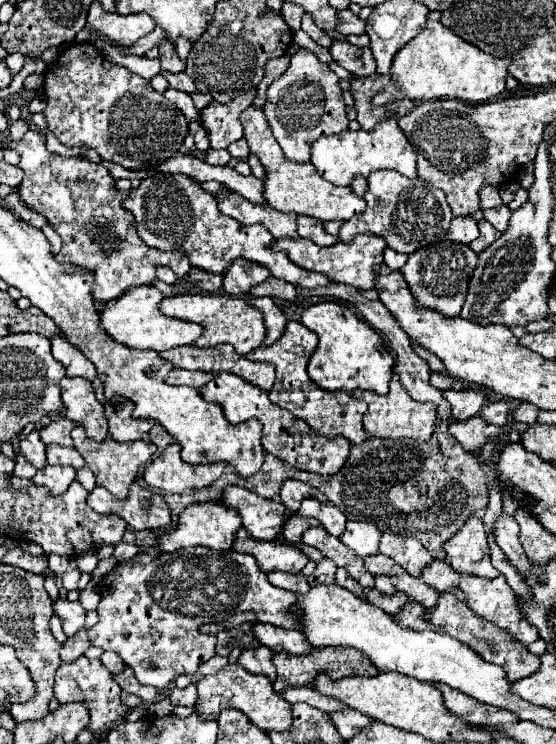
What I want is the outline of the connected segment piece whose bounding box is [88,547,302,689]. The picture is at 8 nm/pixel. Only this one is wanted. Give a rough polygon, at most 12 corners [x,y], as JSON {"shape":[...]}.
{"shape":[[142,551],[102,579],[88,629],[142,685],[216,655],[206,623],[300,629],[256,559]]}

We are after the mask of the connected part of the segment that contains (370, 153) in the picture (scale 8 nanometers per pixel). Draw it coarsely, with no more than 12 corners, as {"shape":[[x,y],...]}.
{"shape":[[396,119],[372,131],[320,137],[310,161],[348,187],[394,169],[418,177],[416,153]]}

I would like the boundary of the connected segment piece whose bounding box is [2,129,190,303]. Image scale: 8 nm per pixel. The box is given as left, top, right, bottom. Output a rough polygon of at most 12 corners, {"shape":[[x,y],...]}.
{"shape":[[30,129],[16,149],[20,199],[90,269],[94,301],[188,275],[184,251],[136,235],[104,165],[62,157]]}

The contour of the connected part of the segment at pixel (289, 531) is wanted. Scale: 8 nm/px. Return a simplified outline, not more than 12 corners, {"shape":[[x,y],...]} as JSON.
{"shape":[[292,515],[284,525],[286,541],[302,545],[302,531],[310,525],[304,517]]}

